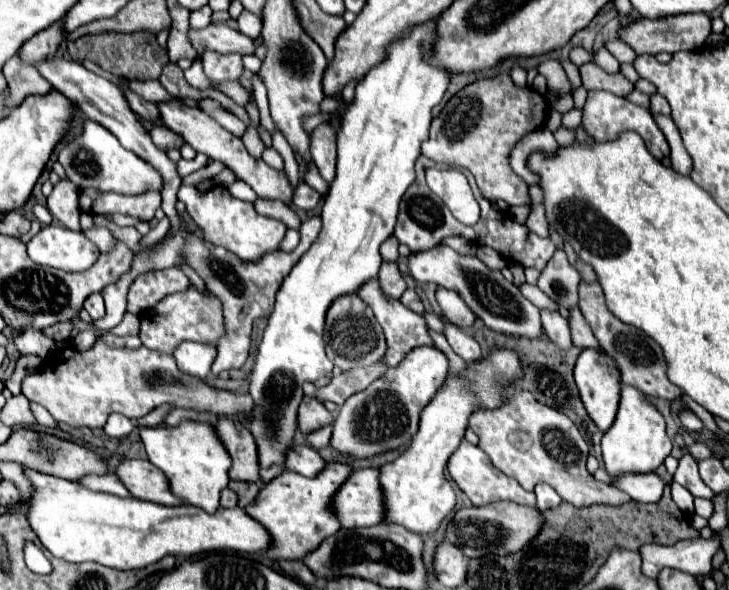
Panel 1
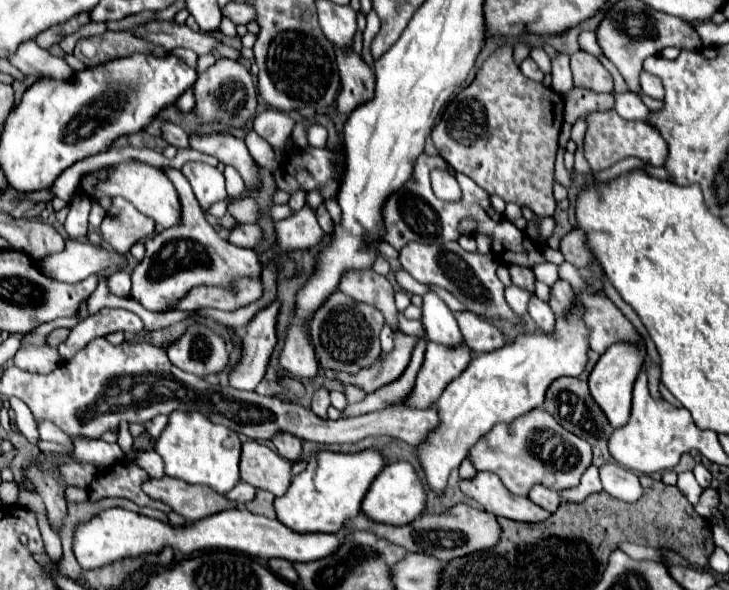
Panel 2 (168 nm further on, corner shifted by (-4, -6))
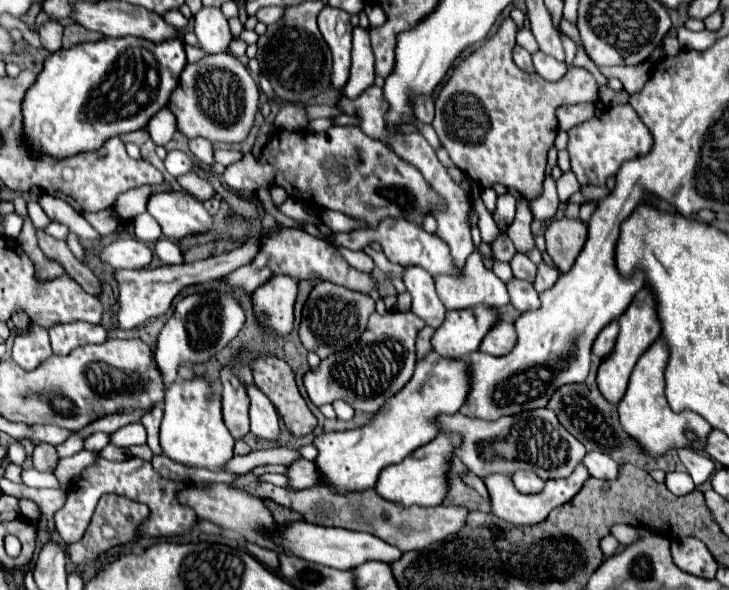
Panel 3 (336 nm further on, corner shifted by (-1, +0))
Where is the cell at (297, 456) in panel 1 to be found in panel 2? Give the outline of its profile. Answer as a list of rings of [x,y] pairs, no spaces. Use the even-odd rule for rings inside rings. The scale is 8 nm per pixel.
[[[282,432],[282,434],[276,434],[272,440],[270,440],[278,454],[290,462],[298,462],[300,460],[300,452],[302,452],[302,440],[298,440],[296,436],[288,434],[288,432]]]

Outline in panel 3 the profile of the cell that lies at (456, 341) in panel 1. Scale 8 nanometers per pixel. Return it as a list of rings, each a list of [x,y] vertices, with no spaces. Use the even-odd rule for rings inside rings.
[[[405,268],[403,282],[413,296],[411,312],[419,316],[427,326],[439,328],[445,320],[447,308],[443,308],[443,302],[439,300],[435,292],[435,280],[423,270],[423,268]]]

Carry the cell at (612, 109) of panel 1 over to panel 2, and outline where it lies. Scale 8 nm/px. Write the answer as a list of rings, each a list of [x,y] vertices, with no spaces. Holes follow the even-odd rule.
[[[614,110],[590,114],[586,118],[588,130],[584,138],[584,158],[588,160],[590,168],[594,172],[600,172],[604,168],[610,168],[612,164],[624,160],[624,158],[640,158],[644,164],[650,166],[664,166],[666,162],[666,142],[662,142],[662,136],[656,130],[650,130],[644,120],[624,120]]]

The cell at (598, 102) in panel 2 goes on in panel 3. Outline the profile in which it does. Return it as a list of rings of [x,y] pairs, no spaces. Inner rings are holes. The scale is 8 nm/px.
[[[583,102],[583,104],[575,104],[575,106],[561,106],[557,110],[557,120],[559,120],[559,128],[561,130],[569,130],[585,120],[591,120],[595,114],[595,104],[593,102]]]

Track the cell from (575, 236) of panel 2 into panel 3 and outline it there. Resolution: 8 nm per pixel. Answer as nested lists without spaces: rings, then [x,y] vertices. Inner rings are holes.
[[[569,218],[553,220],[545,232],[545,240],[547,254],[553,258],[553,262],[561,268],[561,272],[569,272],[587,240],[587,224]]]

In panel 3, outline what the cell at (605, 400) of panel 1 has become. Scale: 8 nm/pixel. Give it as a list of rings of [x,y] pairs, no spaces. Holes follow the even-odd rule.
[[[643,288],[643,290],[639,290],[635,294],[635,298],[629,304],[629,308],[623,312],[623,316],[619,316],[619,326],[623,326],[623,330],[621,330],[621,334],[617,338],[617,344],[615,344],[611,356],[607,356],[601,362],[599,372],[597,372],[599,390],[603,392],[605,400],[611,400],[611,404],[619,404],[621,402],[621,396],[625,396],[625,390],[627,390],[633,366],[637,364],[639,356],[659,338],[659,332],[661,332],[661,326],[659,326],[659,320],[657,320],[657,312],[655,312],[655,302],[653,302],[651,294],[647,292],[647,288]]]

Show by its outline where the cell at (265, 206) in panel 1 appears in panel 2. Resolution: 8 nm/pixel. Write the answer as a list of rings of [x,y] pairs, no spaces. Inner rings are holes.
[[[242,198],[242,200],[234,200],[230,206],[228,206],[228,212],[236,218],[236,222],[240,224],[250,224],[250,222],[256,222],[260,212],[258,212],[258,206],[252,198]]]

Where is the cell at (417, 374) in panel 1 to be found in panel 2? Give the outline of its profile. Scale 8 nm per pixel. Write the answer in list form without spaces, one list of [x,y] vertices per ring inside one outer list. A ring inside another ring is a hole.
[[[428,342],[424,364],[418,372],[416,386],[406,400],[406,406],[422,406],[422,410],[434,404],[442,390],[452,382],[462,370],[470,364],[472,350],[470,346],[442,346],[436,342]]]

